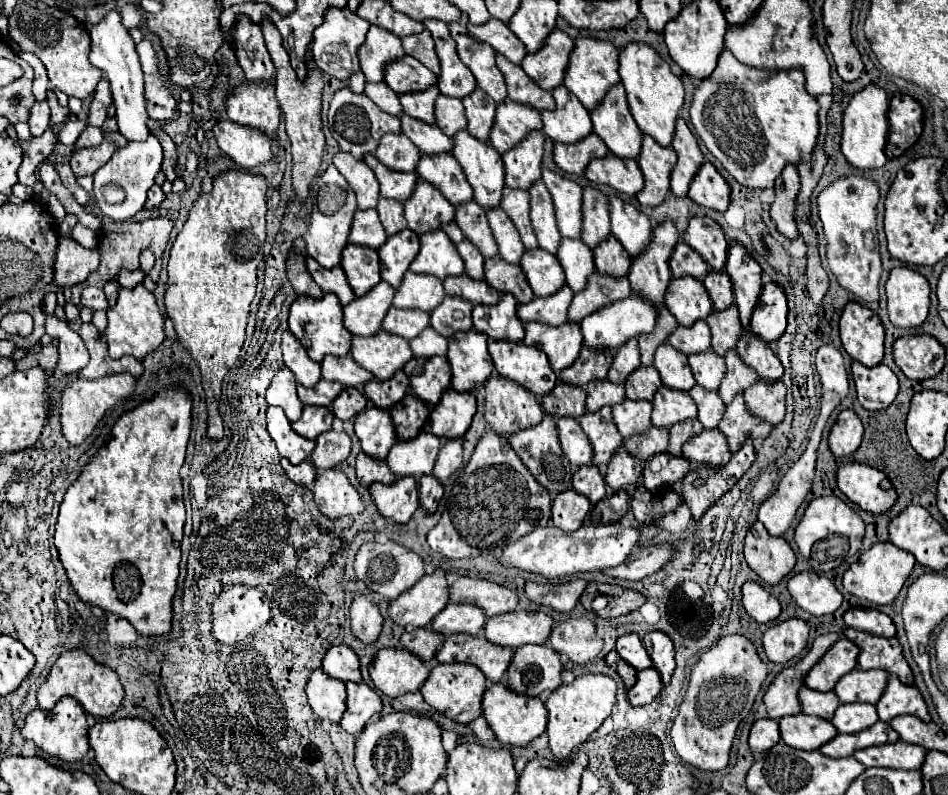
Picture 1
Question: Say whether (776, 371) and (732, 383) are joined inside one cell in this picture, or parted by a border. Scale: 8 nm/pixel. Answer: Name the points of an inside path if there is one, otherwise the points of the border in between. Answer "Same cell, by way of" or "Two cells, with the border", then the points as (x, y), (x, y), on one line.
Two cells, with the border (736, 350), (742, 363), (747, 365), (747, 368), (754, 369), (755, 374), (759, 375), (759, 380)

